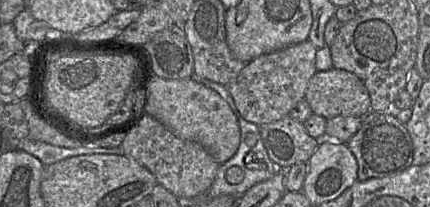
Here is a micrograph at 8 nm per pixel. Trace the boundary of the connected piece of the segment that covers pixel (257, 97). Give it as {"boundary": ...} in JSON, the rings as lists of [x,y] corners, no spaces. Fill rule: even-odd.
{"boundary":[[[308,40],[263,54],[246,63],[227,85],[240,114],[258,126],[282,119],[305,97],[307,85],[316,69],[317,48]]]}

